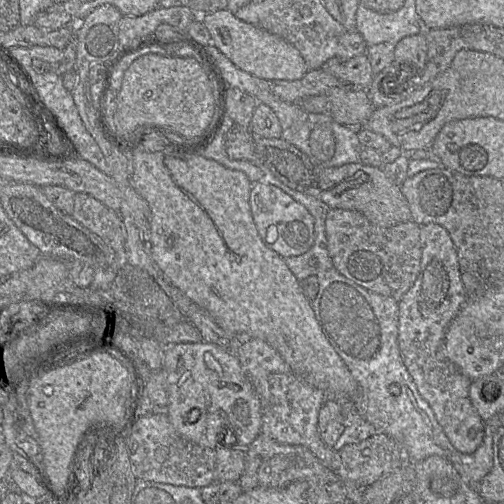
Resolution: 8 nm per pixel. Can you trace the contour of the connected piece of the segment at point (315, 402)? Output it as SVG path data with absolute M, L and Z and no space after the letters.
M250 339L241 345L237 358L241 370L251 382L261 404L261 433L273 440L308 448L325 466L339 476L337 448L329 447L321 439L318 414L328 396L298 378L280 354L260 339Z

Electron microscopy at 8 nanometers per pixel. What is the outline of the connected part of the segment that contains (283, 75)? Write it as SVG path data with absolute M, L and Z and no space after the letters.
M227 9L199 17L209 31L213 45L239 69L271 81L298 80L307 73L302 55L284 38L236 18Z

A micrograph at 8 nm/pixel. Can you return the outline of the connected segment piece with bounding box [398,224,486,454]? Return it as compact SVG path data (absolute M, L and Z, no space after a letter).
M438 224L420 226L420 244L422 258L418 277L412 287L398 301L399 349L404 364L412 376L420 395L430 405L451 444L458 451L464 454L471 454L476 451L483 441L484 425L486 423L481 419L471 403L469 391L472 381L447 359L444 350L447 329L469 299L461 279L458 254L448 231Z

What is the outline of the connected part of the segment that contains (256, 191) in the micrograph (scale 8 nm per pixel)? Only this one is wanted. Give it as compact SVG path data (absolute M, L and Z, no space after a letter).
M253 183L250 192L252 216L263 243L280 257L306 253L314 244L314 218L310 212L280 188L264 183Z

